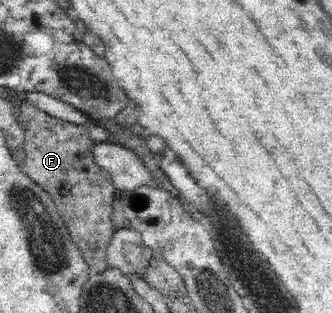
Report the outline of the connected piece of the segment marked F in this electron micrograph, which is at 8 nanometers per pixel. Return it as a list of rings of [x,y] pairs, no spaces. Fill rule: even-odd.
[[[25,101],[25,108],[20,108],[21,114],[17,118],[18,125],[24,129],[24,151],[25,159],[21,166],[26,174],[35,183],[49,193],[54,204],[64,220],[66,228],[69,230],[73,243],[81,250],[82,256],[86,259],[90,267],[90,275],[101,273],[107,268],[106,251],[113,237],[115,227],[111,222],[113,213],[113,200],[119,194],[112,179],[93,159],[91,147],[94,145],[93,139],[89,136],[89,130],[85,124],[71,123],[53,117],[36,107],[31,101]]]

